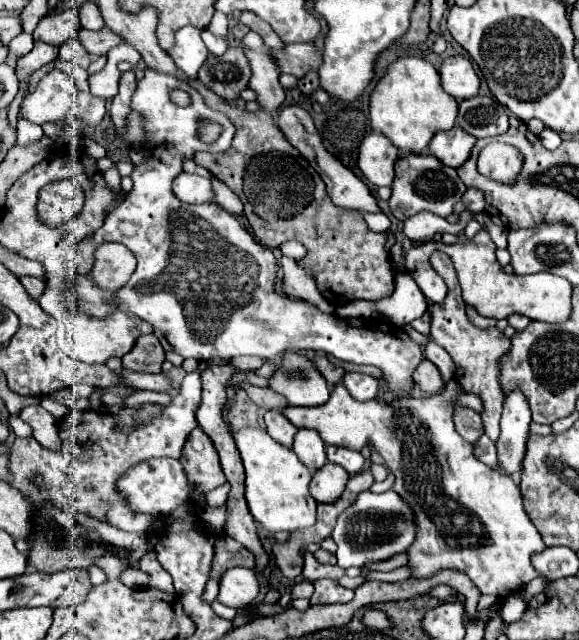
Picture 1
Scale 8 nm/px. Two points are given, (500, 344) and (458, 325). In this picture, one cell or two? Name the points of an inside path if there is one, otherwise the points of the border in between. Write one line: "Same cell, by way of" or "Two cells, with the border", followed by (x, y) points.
Same cell, by way of (473, 349)

